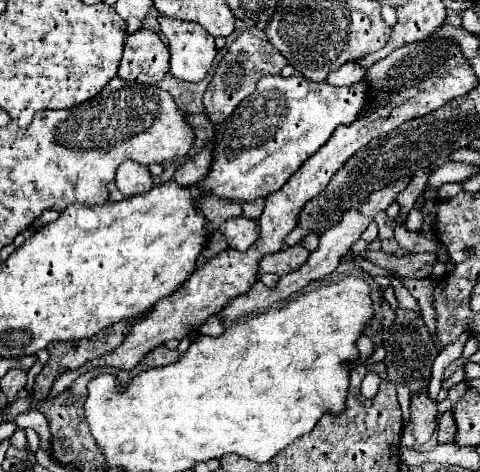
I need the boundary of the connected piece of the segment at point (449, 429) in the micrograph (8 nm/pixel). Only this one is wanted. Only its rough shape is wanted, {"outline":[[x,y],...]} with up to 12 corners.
{"outline":[[452,410],[442,414],[438,444],[456,438],[456,420]]}

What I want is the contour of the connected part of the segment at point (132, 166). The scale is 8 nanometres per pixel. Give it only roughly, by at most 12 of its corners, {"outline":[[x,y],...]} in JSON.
{"outline":[[128,160],[118,166],[116,186],[128,198],[148,192],[146,166]]}

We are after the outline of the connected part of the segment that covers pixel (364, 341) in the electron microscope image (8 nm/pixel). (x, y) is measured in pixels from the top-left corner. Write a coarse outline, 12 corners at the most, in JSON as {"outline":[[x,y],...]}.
{"outline":[[368,334],[358,338],[356,346],[362,358],[374,352]]}

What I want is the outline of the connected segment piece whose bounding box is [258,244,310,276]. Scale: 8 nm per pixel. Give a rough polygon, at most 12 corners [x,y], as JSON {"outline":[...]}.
{"outline":[[302,244],[268,254],[260,262],[260,276],[284,276],[306,262]]}

